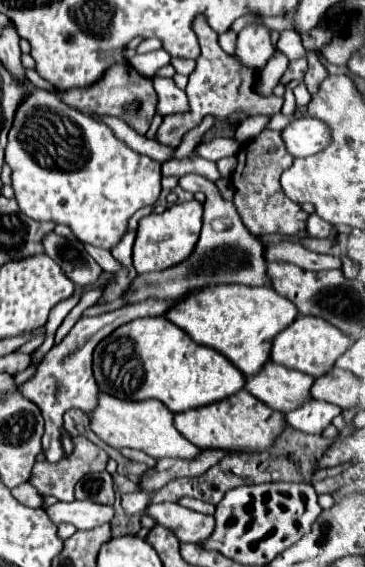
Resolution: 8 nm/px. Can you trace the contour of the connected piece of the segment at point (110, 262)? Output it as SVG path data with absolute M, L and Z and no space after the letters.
M86 244L84 248L86 248L86 252L104 268L104 272L118 272L118 270L122 270L122 264L112 256L110 250L96 248L96 246L90 246L90 244Z

